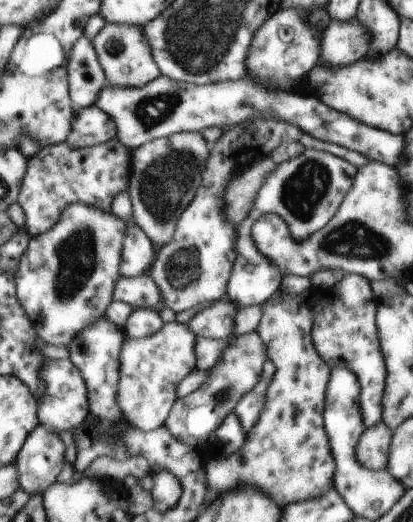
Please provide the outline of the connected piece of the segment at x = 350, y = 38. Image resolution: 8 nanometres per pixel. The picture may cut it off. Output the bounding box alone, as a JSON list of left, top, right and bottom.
[318,16,371,66]

